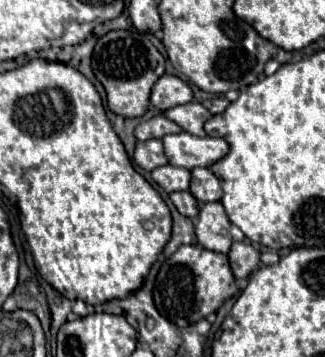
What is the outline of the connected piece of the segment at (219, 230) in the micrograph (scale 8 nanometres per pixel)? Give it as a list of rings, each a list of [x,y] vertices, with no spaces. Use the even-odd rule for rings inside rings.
[[[220,202],[202,204],[196,220],[196,238],[198,244],[206,250],[226,254],[230,250],[230,220]]]

